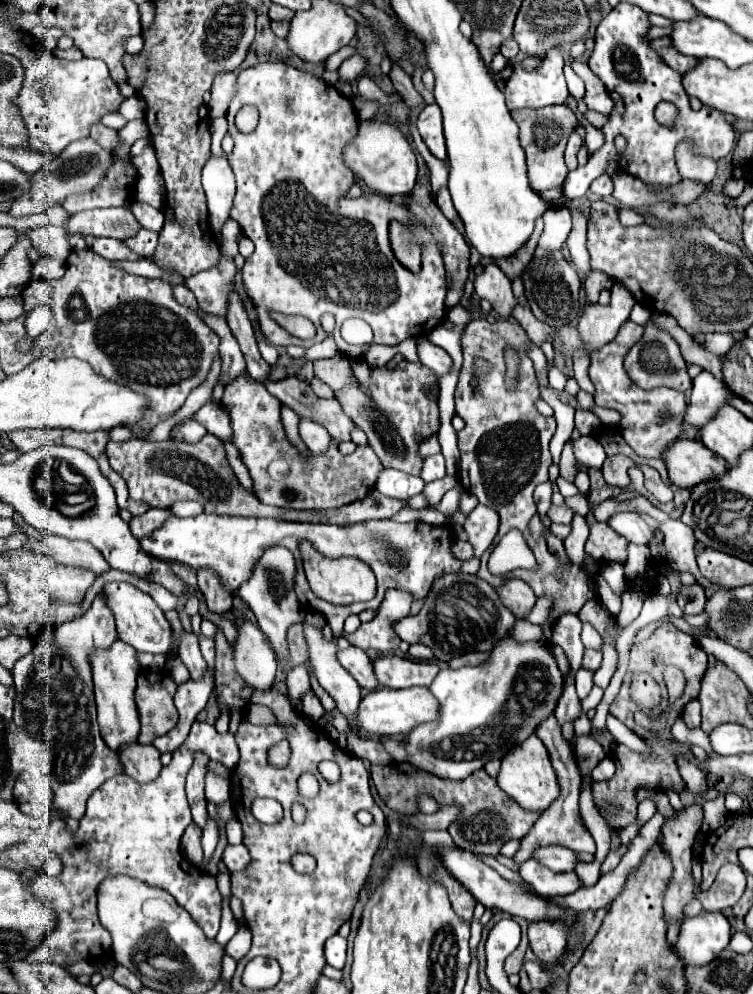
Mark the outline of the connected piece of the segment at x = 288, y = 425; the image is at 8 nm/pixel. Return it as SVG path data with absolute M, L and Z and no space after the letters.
M282 405L282 423L284 423L284 429L286 429L286 433L288 433L288 439L290 439L300 451L306 451L306 447L304 447L300 435L298 435L298 419L300 419L300 417L298 417L292 409L288 409L286 405Z

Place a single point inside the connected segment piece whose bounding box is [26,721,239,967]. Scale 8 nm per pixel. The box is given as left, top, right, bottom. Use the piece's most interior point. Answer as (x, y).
(129, 828)

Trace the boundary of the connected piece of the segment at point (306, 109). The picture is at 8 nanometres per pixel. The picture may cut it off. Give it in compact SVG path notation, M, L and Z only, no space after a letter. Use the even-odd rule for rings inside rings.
M258 63L256 67L248 67L246 71L238 73L238 91L228 107L226 119L230 125L228 133L234 137L234 151L228 155L228 163L236 177L236 197L230 217L240 223L244 235L256 245L256 251L244 263L242 281L248 297L254 303L260 331L270 345L312 347L314 343L324 341L328 333L322 329L320 317L324 313L332 313L336 317L332 337L338 345L338 353L352 359L364 359L368 347L352 347L340 337L338 329L346 317L362 317L374 331L374 343L390 347L402 343L406 337L428 337L430 331L444 323L446 271L436 239L432 239L426 225L416 219L406 205L400 205L380 193L364 191L358 199L342 197L352 185L352 171L344 165L342 151L344 145L356 137L358 127L358 115L350 99L340 95L334 85L318 81L310 73L304 73L292 65ZM240 105L256 105L260 111L258 127L248 135L240 133L234 125L234 115ZM394 219L412 231L416 245L422 249L420 273L412 273L394 257L388 237L388 227ZM270 309L278 313L304 315L310 321L316 321L316 337L310 341L300 341L288 335L270 319Z

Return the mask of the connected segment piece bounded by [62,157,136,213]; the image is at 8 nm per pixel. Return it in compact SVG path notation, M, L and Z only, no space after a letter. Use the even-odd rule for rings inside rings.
M114 157L114 165L108 169L108 177L98 189L66 199L62 207L68 213L78 213L94 207L120 207L128 201L128 193L134 191L134 183L136 169L124 167L124 163Z

